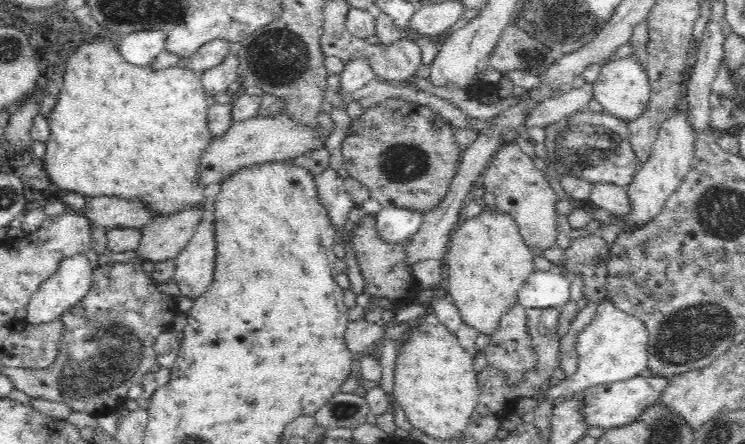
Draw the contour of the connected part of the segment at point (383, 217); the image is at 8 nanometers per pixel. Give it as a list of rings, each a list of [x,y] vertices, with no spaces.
[[[383,207],[376,218],[378,234],[390,243],[408,241],[419,229],[423,215],[406,207]]]

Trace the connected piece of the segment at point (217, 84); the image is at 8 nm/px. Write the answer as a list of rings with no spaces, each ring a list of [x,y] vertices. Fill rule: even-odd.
[[[229,55],[224,62],[215,68],[206,70],[201,74],[201,84],[206,92],[208,103],[212,104],[214,96],[230,93],[230,85],[240,79],[238,71],[238,59]]]

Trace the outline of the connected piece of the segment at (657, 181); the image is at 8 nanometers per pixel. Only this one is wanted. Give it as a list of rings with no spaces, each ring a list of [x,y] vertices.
[[[686,98],[677,104],[677,111],[672,117],[664,121],[660,132],[657,133],[657,140],[652,148],[651,156],[640,164],[638,172],[634,175],[632,182],[627,184],[625,191],[630,201],[630,208],[627,213],[615,216],[620,222],[618,235],[624,232],[634,232],[654,220],[664,210],[666,202],[684,180],[691,167],[695,154],[696,132],[690,121],[688,121],[688,104]]]

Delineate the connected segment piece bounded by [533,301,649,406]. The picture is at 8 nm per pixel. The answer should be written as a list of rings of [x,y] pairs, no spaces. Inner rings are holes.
[[[606,301],[600,303],[596,317],[581,330],[580,336],[577,337],[577,371],[533,397],[536,406],[540,402],[568,397],[598,384],[615,383],[640,376],[648,368],[648,342],[648,330],[640,319],[621,311],[612,303]]]

